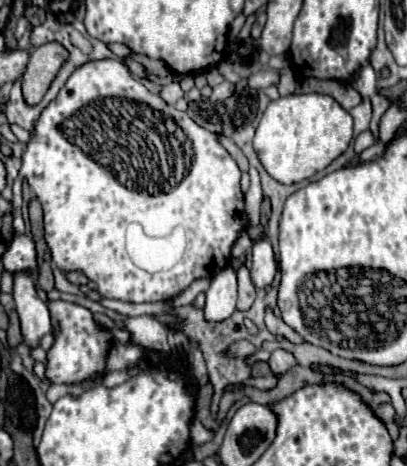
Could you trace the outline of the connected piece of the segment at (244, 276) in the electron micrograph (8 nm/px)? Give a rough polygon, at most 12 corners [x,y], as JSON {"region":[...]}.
{"region":[[248,267],[238,269],[238,309],[246,311],[256,299]]}

